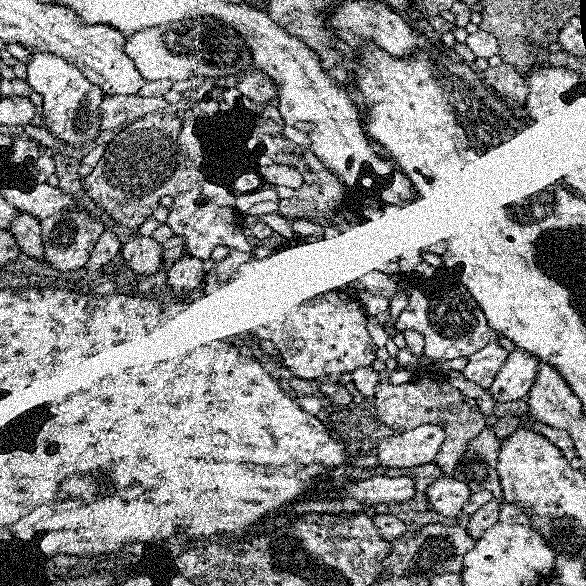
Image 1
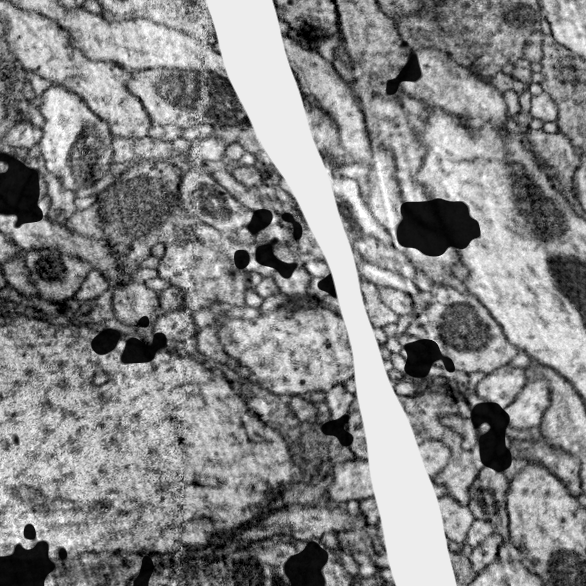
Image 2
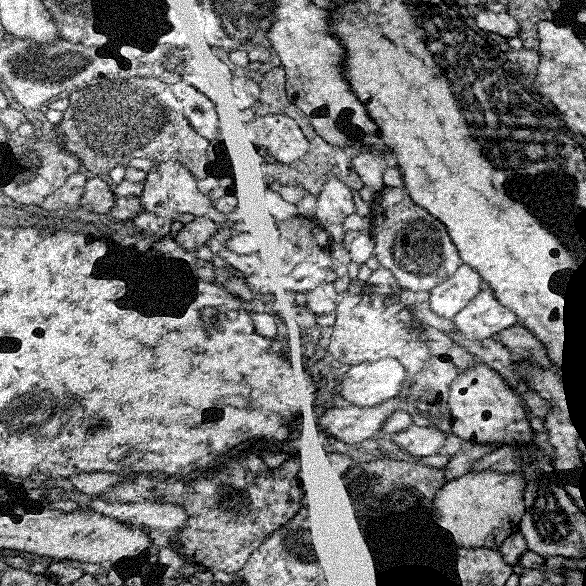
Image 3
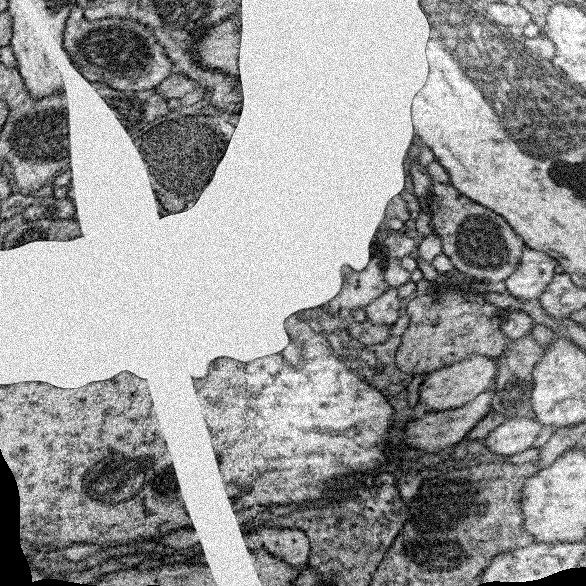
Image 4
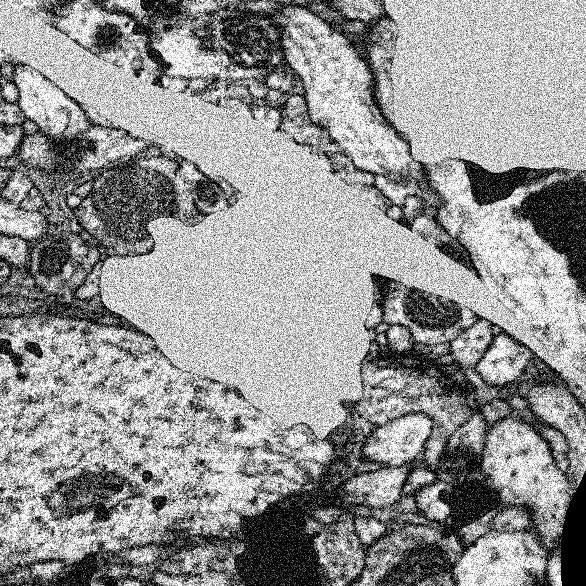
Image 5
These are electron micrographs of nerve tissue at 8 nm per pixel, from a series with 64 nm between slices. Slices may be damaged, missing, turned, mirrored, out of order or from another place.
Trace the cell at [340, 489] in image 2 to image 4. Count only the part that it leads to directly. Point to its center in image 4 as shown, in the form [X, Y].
[453, 386]

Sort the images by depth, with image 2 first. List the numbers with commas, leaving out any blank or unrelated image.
2, 1, 5, 3, 4

